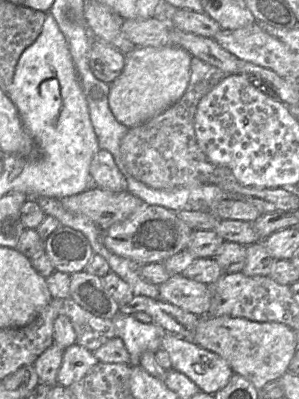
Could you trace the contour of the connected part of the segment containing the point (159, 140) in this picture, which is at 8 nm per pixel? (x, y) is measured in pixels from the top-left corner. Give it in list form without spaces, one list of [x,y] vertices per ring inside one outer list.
[[[197,57],[191,59],[190,80],[184,95],[174,105],[147,120],[129,128],[120,143],[120,152],[127,172],[137,181],[156,190],[174,190],[236,180],[227,166],[209,161],[197,143],[194,117],[200,100],[227,75]]]

